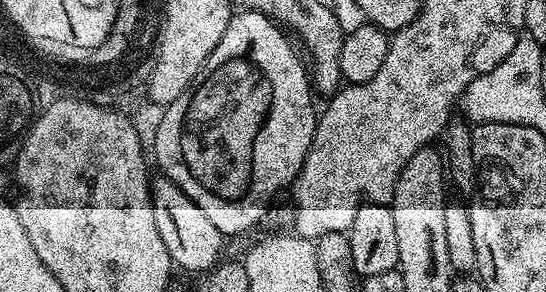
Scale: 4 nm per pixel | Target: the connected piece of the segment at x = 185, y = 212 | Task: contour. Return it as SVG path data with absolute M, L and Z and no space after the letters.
M166 177L152 178L151 200L153 201L153 217L157 220L157 230L161 233L161 241L165 241L165 249L169 249L169 257L176 268L184 267L187 271L206 273L220 262L219 254L223 251L225 237L205 217L202 209L197 209L181 188Z

